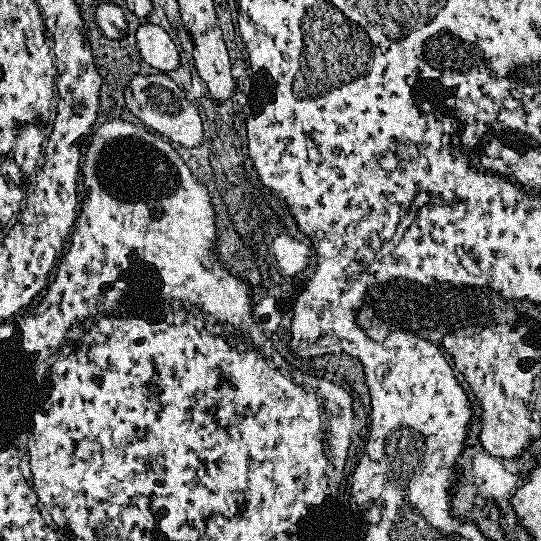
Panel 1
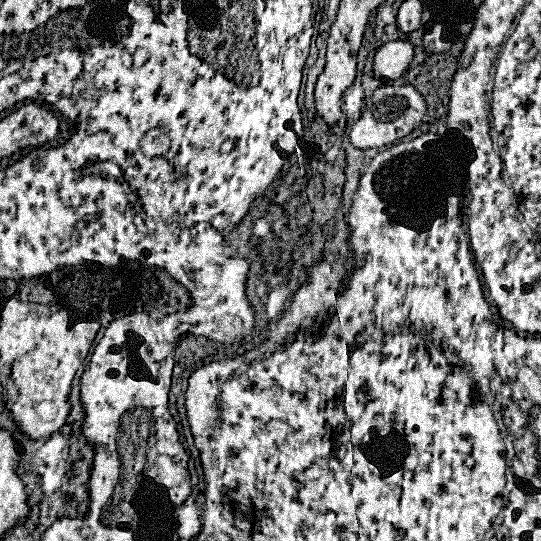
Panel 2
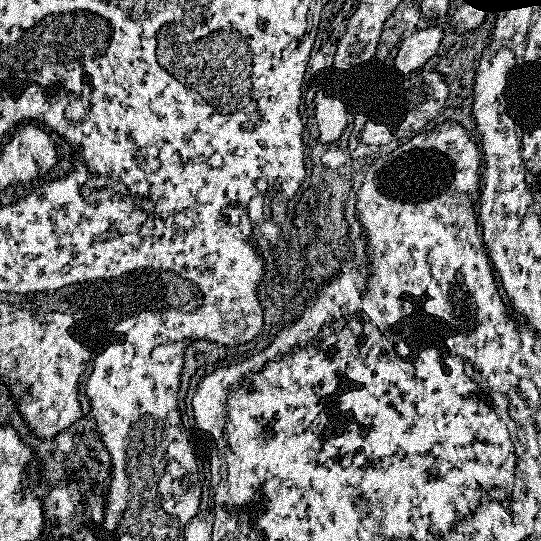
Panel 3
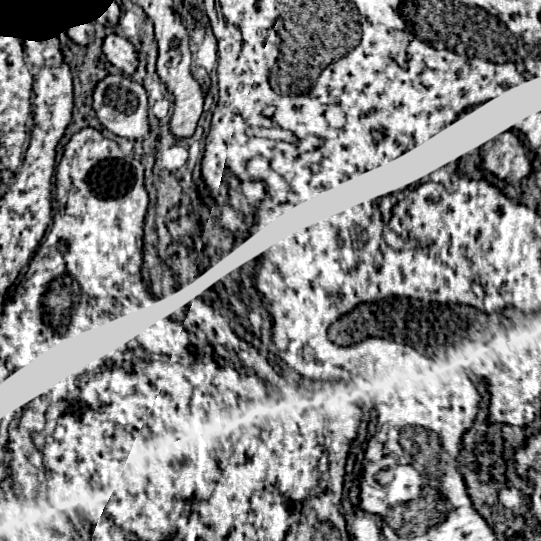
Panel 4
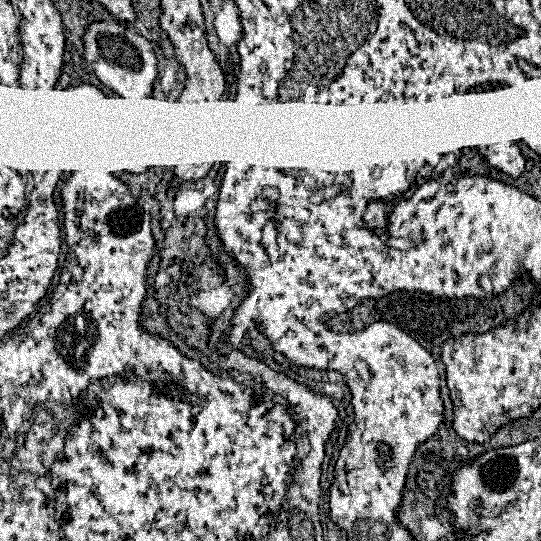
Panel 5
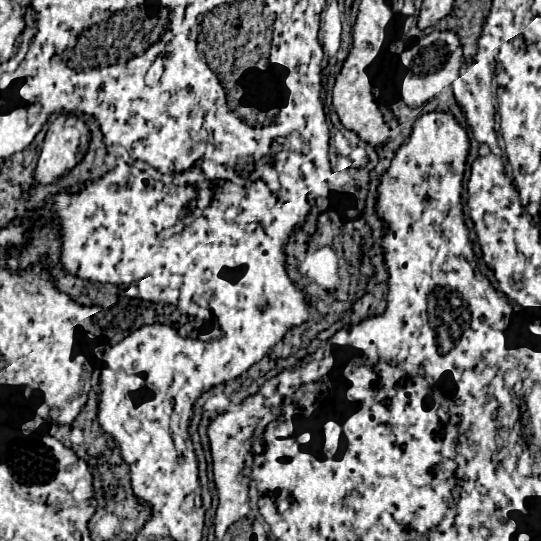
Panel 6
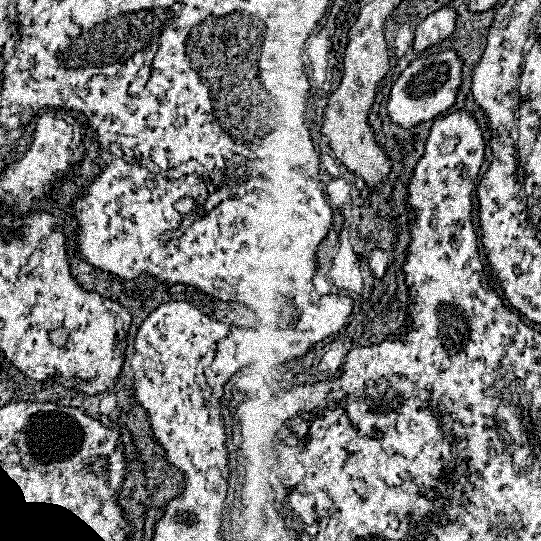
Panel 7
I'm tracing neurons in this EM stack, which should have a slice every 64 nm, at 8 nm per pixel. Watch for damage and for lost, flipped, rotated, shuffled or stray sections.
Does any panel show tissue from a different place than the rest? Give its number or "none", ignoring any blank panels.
none

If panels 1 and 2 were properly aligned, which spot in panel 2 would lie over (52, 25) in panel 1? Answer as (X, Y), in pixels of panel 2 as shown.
(488, 57)

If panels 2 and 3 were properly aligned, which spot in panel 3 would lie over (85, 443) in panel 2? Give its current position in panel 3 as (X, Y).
(86, 452)

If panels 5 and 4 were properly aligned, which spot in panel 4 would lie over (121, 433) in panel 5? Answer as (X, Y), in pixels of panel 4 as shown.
(123, 424)

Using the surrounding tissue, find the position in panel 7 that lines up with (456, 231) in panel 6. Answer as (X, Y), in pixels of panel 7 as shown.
(459, 241)

